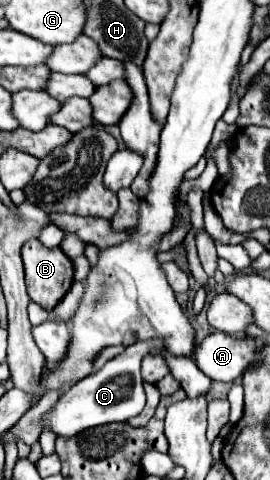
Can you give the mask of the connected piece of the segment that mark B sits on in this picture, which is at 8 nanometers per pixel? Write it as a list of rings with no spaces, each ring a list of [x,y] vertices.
[[[39,240],[23,246],[25,282],[33,302],[53,310],[73,284],[73,264],[61,248],[45,248]]]

